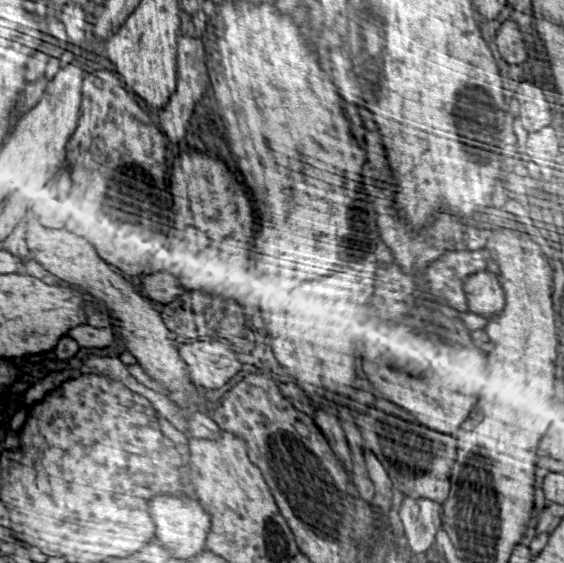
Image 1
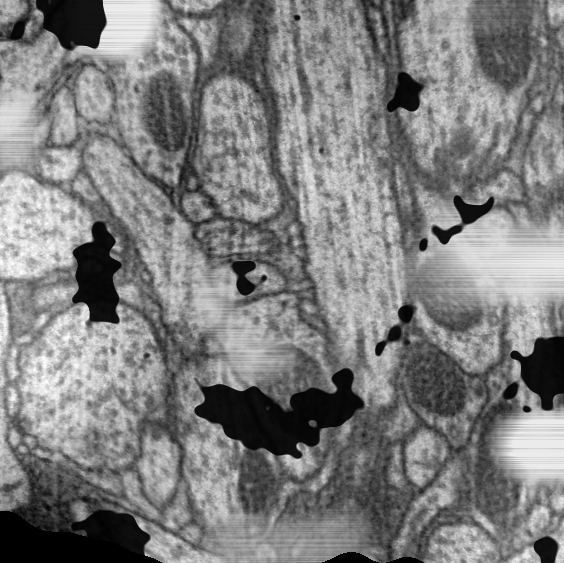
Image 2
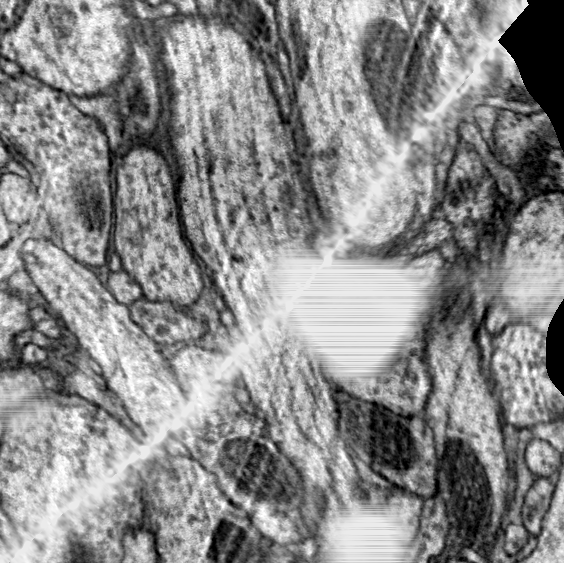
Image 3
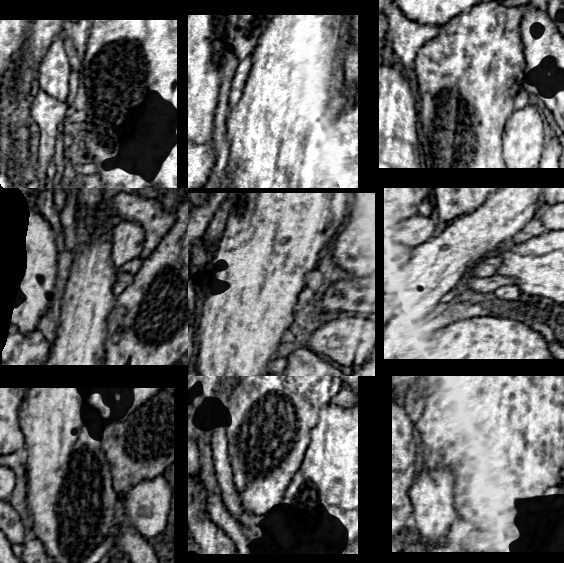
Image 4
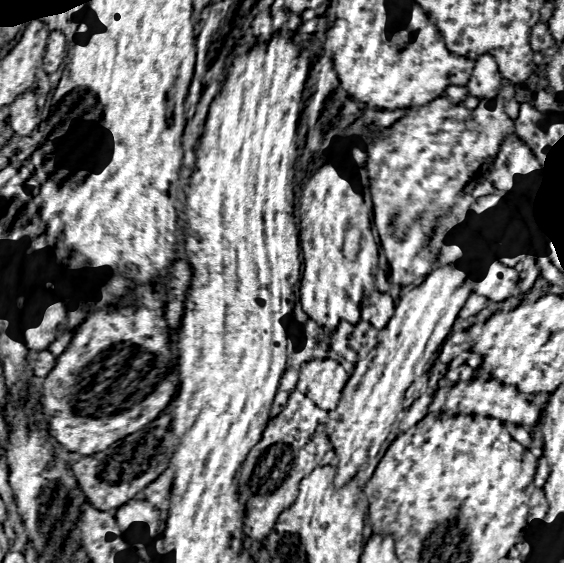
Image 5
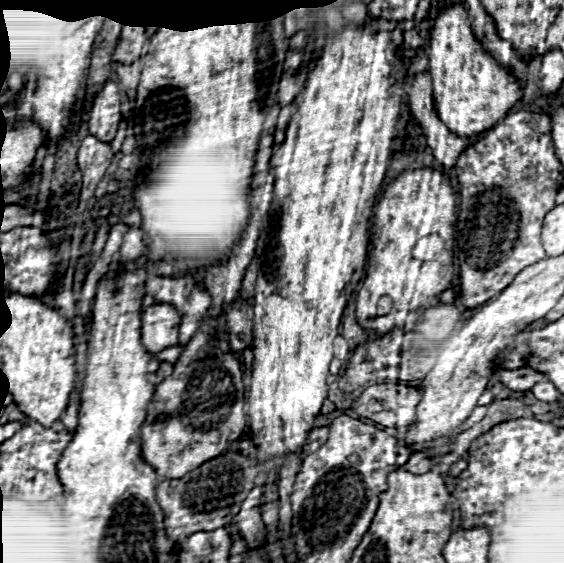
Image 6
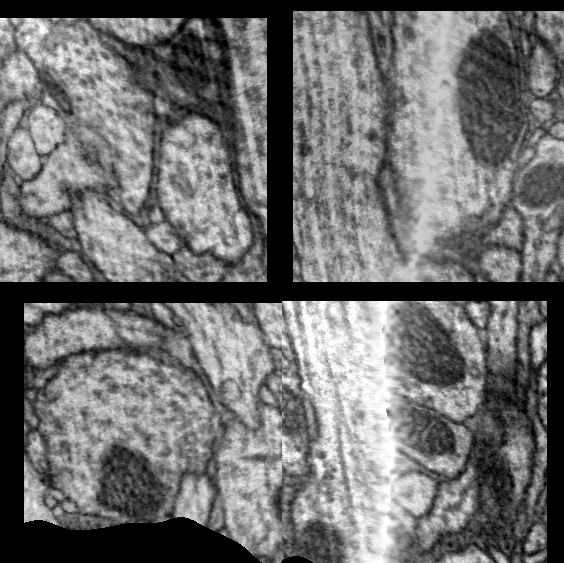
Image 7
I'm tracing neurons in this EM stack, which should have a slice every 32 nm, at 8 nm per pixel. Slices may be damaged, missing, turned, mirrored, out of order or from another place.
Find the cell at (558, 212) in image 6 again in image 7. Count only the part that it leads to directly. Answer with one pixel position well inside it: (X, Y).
(45, 126)

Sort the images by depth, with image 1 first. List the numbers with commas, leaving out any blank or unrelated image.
1, 6, 4, 2, 3, 5, 7

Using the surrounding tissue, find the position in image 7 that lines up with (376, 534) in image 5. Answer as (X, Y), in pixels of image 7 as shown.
(201, 468)

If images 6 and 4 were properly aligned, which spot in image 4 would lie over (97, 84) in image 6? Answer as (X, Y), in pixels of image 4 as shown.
(44, 39)

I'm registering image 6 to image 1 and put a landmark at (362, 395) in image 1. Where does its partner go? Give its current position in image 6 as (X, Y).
(249, 443)

